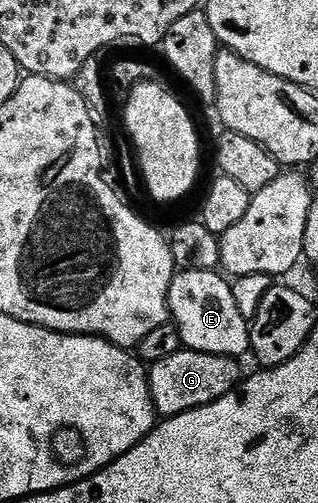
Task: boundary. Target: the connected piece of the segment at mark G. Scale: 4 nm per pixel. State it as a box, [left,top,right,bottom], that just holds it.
[147,347,241,419]

